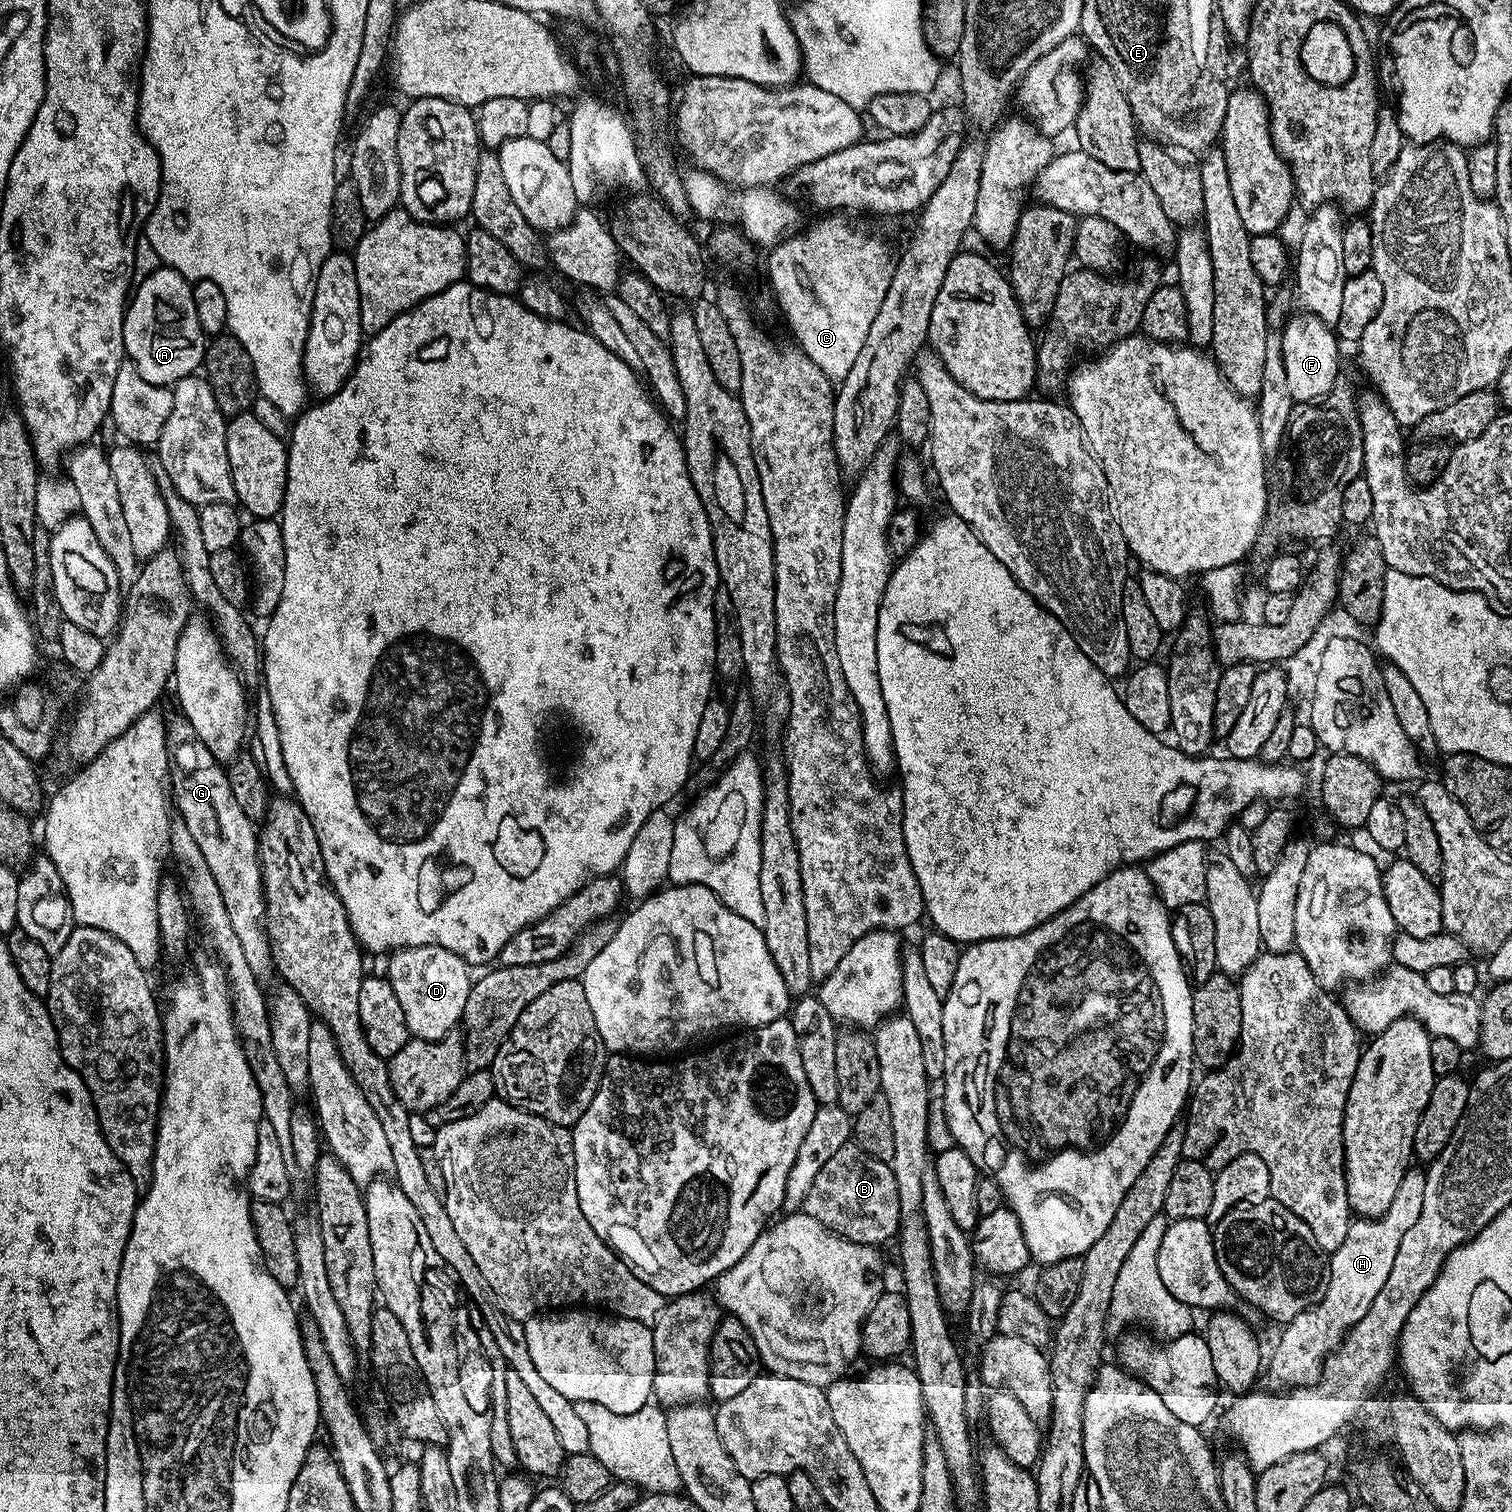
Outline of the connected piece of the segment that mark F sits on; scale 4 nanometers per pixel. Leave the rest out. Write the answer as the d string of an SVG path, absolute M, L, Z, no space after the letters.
M1293 315L1279 333L1280 349L1286 366L1286 382L1290 385L1293 401L1319 402L1338 383L1339 376L1336 375L1340 372L1341 345L1335 331L1323 324L1317 316L1299 315Z

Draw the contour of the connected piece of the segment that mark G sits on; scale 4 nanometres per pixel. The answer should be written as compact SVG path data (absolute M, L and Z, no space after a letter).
M177 718L171 721L168 728L170 748L170 796L174 801L175 811L186 822L194 842L198 842L198 850L202 850L202 858L206 858L206 866L210 866L210 874L214 874L214 882L218 882L218 890L222 894L222 902L226 902L226 914L233 925L234 934L242 947L250 972L258 982L265 982L274 974L274 957L272 943L267 936L264 900L264 879L260 874L260 841L257 825L238 807L234 794L230 790L228 773L222 767L221 761L216 760L210 750L200 740L196 739L194 730L187 720Z

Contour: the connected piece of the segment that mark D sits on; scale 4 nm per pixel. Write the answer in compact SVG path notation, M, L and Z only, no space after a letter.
M423 944L417 948L401 948L391 953L387 960L388 971L386 971L386 977L390 986L393 987L399 1005L402 1006L406 1026L415 1039L441 1040L463 1021L466 998L470 994L474 980L473 977L468 977L469 965L465 964L462 958L458 958L458 954L454 954L442 946Z

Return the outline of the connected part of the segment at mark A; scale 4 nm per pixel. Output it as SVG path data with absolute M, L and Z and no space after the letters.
M156 266L156 269L138 284L135 285L124 310L124 351L127 359L131 360L138 370L138 374L146 378L146 382L174 385L182 378L193 375L204 362L206 337L202 326L198 326L192 284L182 274L167 266Z

